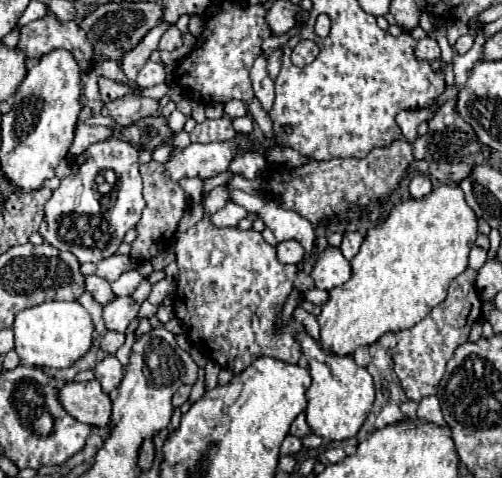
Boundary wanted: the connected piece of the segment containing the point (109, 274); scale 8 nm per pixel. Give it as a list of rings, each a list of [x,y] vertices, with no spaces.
[[[113,254],[109,256],[109,260],[101,260],[101,264],[97,264],[97,276],[107,280],[107,282],[113,282],[117,280],[123,272],[131,270],[133,268],[133,260],[131,256],[121,256],[121,254]]]

